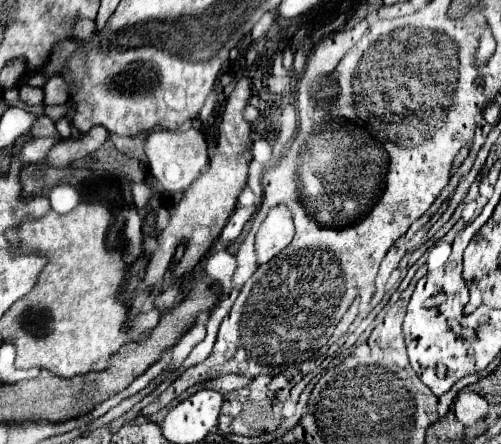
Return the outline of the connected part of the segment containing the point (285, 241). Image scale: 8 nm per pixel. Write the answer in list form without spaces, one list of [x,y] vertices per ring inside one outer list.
[[[286,204],[274,206],[262,222],[256,236],[256,258],[258,264],[266,264],[280,250],[284,250],[294,238],[294,222]]]

